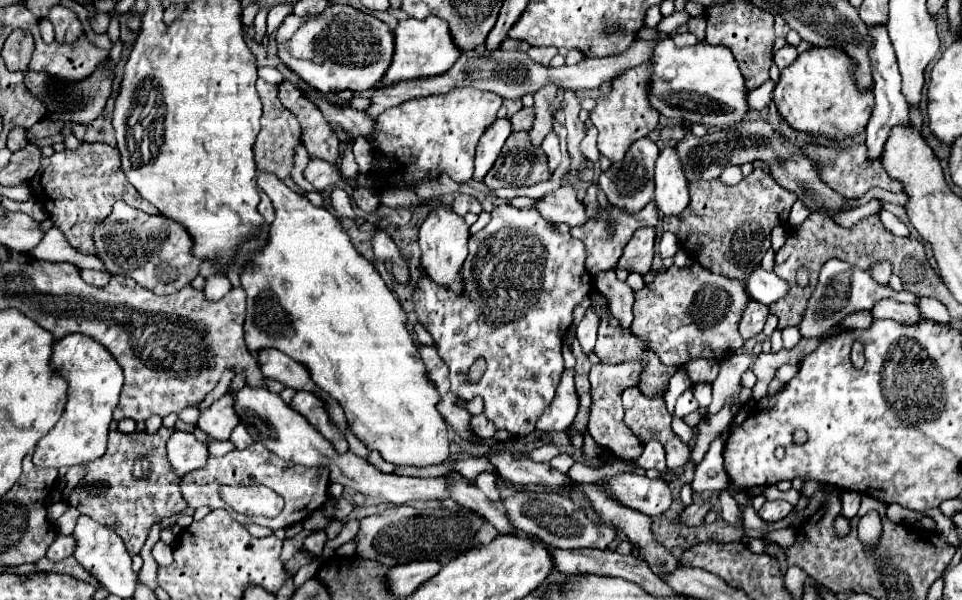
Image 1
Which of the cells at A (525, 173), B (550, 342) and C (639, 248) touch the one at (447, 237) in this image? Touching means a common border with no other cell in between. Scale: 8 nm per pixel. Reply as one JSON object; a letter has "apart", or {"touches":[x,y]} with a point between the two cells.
{"A":"apart","B":{"touches":[459,273]},"C":"apart"}

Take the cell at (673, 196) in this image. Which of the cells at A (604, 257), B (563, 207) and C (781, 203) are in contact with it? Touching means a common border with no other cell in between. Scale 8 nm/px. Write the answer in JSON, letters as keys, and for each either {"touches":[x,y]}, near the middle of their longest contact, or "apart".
{"A":{"touches":[657,208]},"B":"apart","C":{"touches":[685,208]}}

